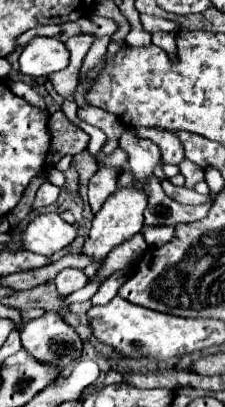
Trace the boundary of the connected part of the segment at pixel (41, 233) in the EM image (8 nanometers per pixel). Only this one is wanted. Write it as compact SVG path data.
M58 213L38 215L24 231L24 245L32 253L54 255L78 237L78 229L66 223Z

